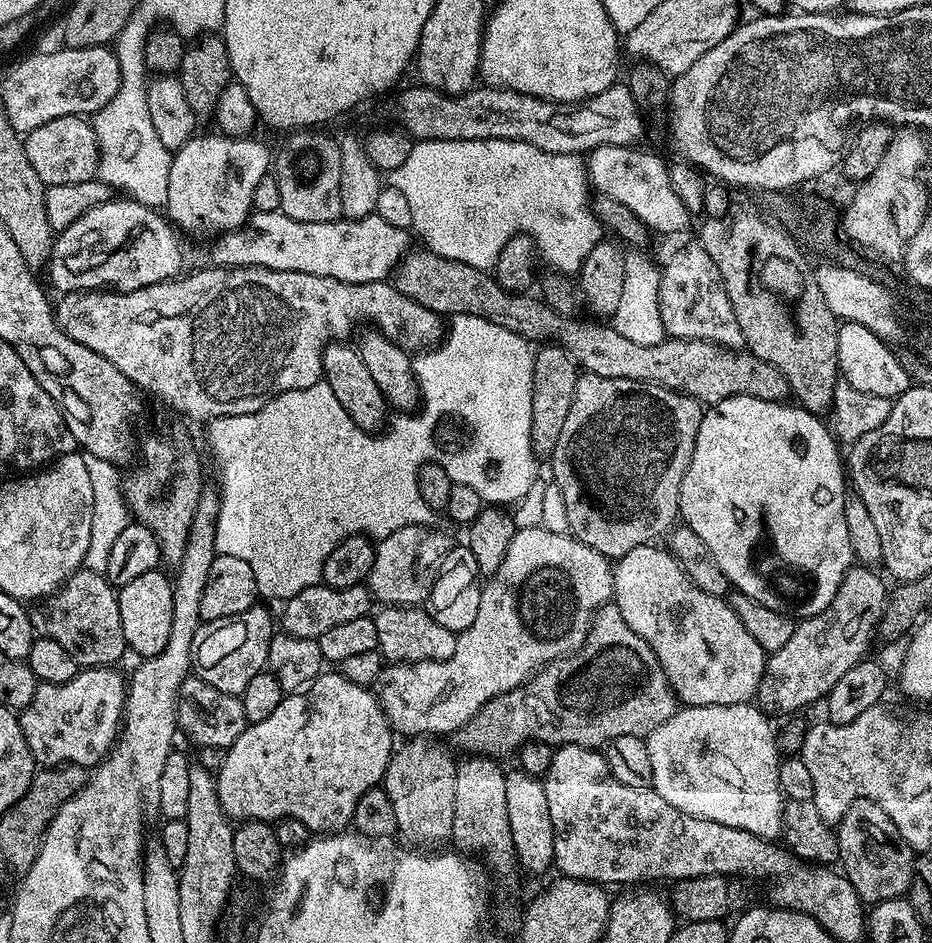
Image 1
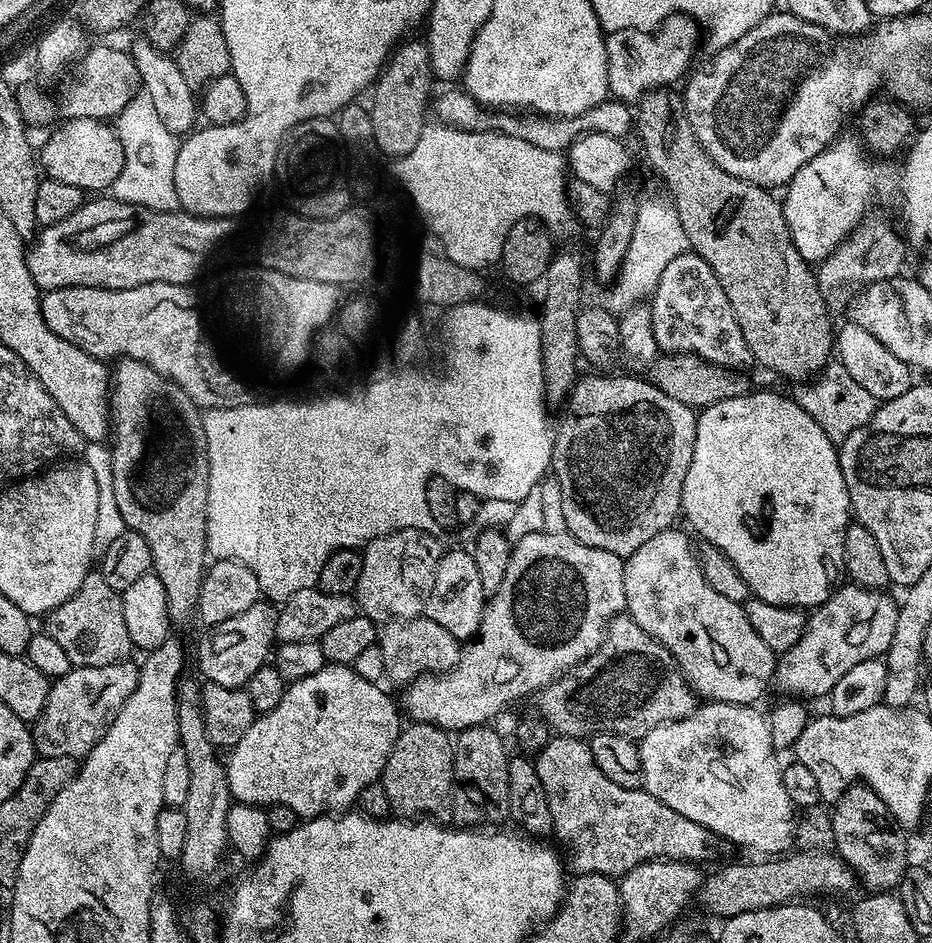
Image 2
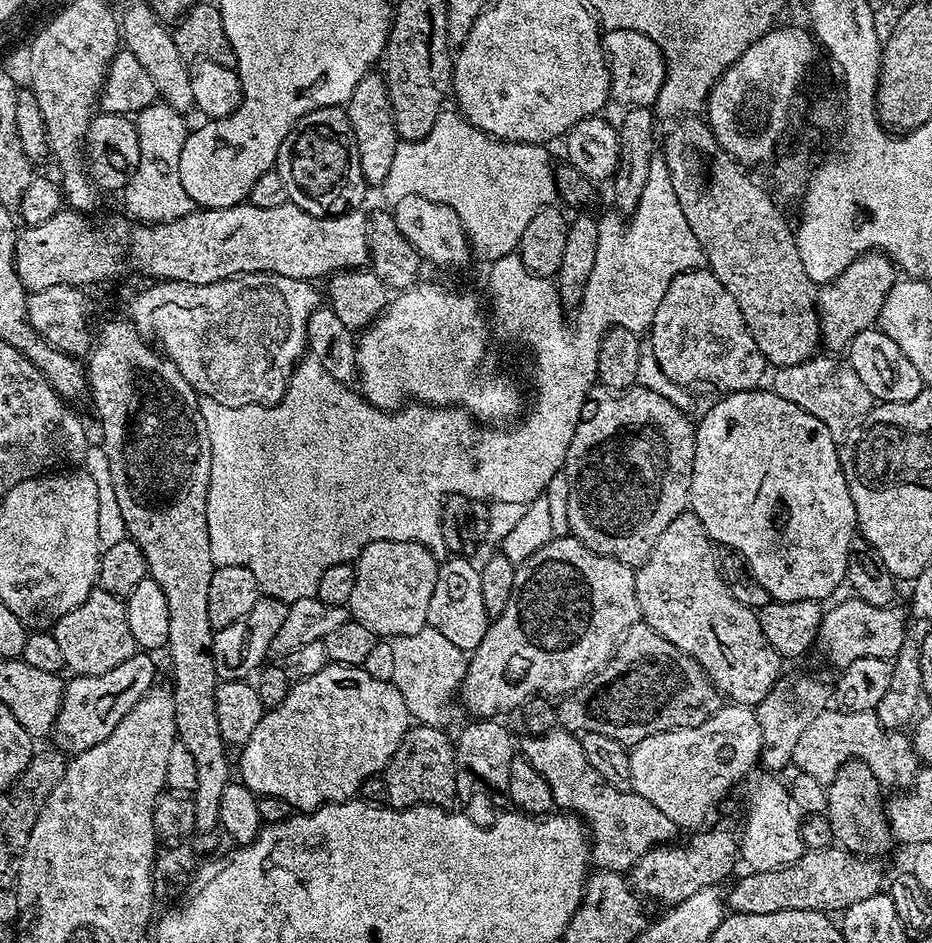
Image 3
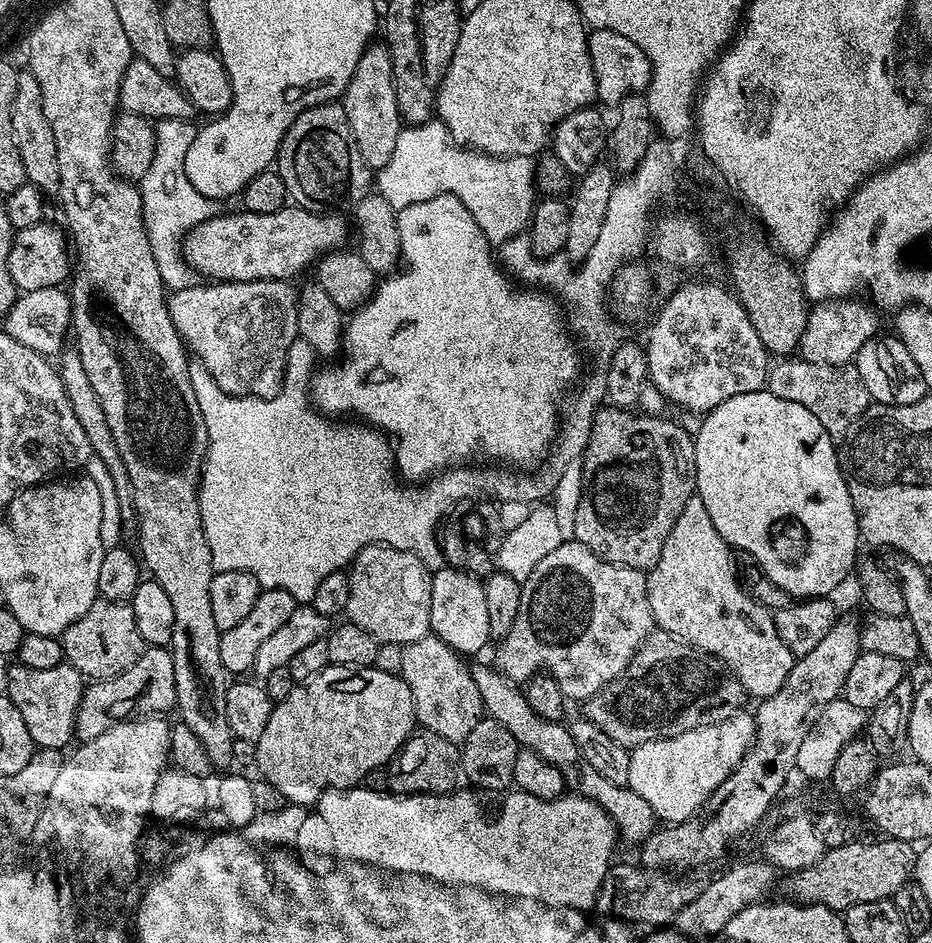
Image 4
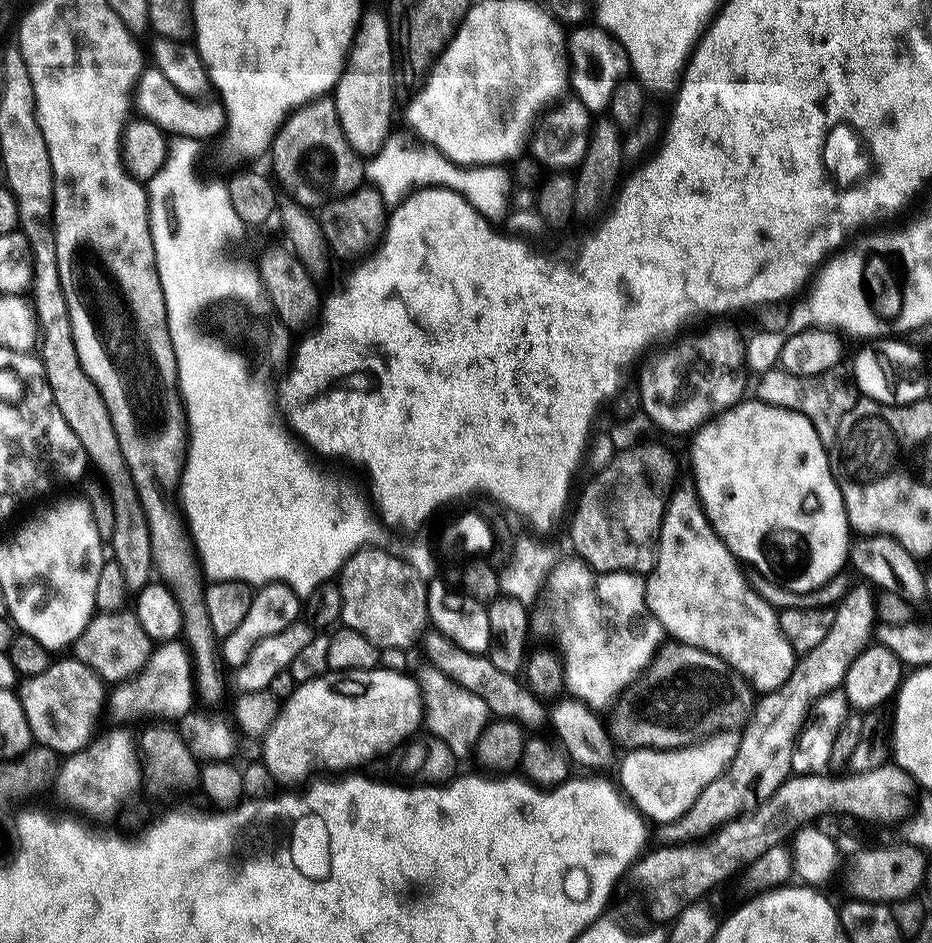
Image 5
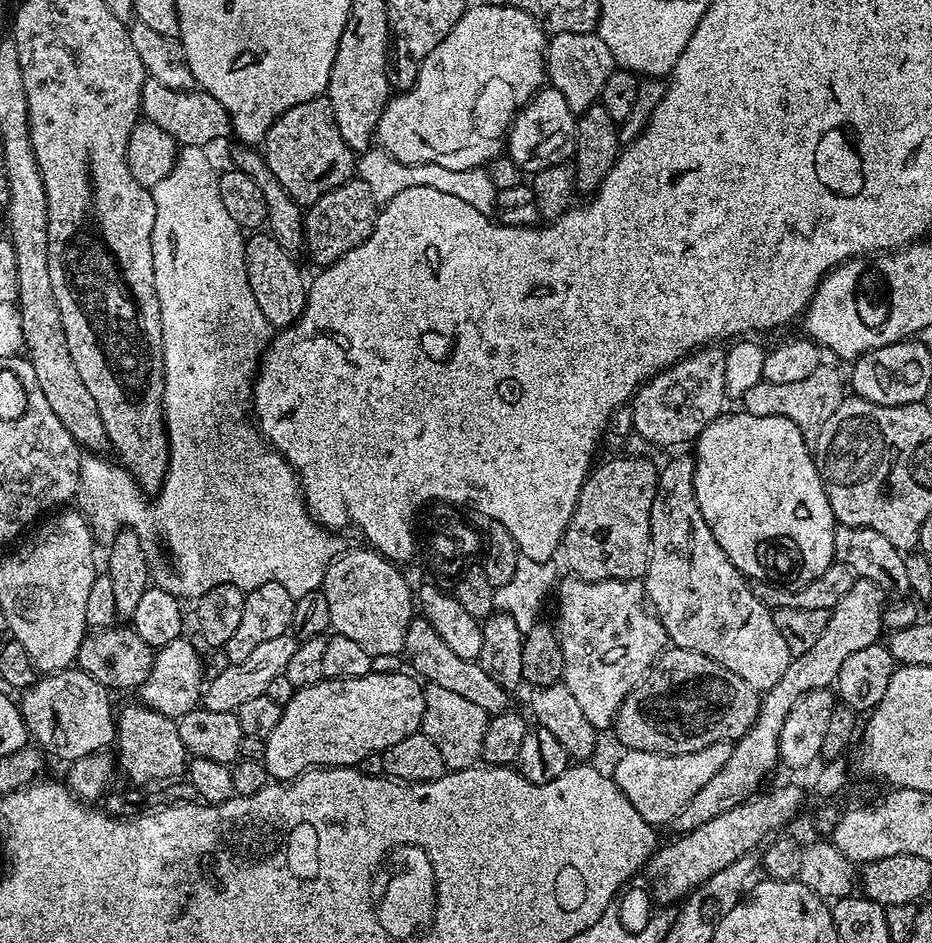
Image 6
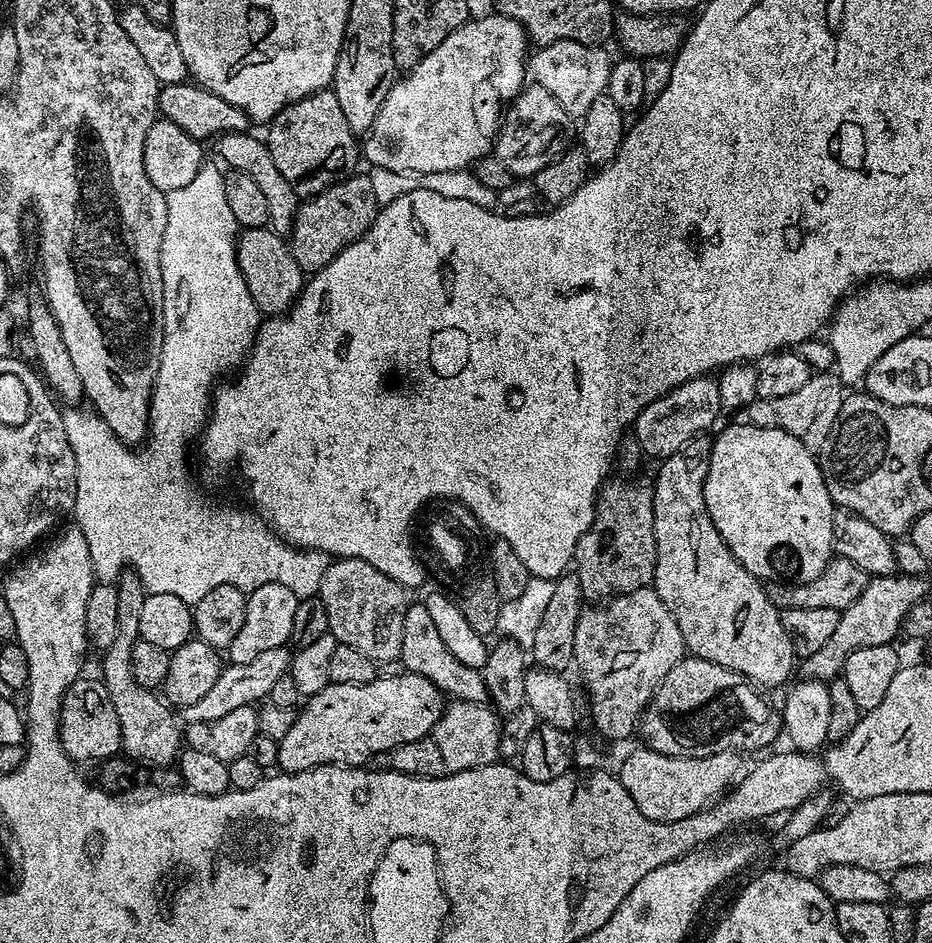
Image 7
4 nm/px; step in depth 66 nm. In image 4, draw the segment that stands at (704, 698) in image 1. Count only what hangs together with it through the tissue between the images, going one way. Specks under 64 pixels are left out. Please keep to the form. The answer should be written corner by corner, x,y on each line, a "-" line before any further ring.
694,494
686,502
682,514
664,539
656,563
647,569
644,594
648,598
649,613
659,631
676,637
705,657
713,656
714,659
721,660
728,667
729,674
753,696
753,701
759,702
770,698
770,694
774,694
782,686
782,682
786,682
794,657
772,629
769,609
751,600
740,587
728,552
730,553
730,546
720,537
718,530
714,530
700,497

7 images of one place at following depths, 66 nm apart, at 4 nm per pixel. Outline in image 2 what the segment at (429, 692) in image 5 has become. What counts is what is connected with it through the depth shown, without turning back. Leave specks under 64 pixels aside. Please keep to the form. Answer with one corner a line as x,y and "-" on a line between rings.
421,614
415,620
390,620
379,629
378,645
385,662
385,677
399,686
408,686
429,674
449,672
460,660
461,641
449,634
438,622

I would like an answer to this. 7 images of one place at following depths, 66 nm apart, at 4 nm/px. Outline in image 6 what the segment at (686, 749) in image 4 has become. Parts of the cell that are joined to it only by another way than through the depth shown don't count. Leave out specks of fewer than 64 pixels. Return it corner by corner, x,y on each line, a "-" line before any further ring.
725,742
711,744
697,752
687,752
677,756
663,756
661,752
625,751
624,757
616,764
614,779
627,798
642,814
642,818
653,826
667,825
680,811
722,770
726,758
732,752
733,745

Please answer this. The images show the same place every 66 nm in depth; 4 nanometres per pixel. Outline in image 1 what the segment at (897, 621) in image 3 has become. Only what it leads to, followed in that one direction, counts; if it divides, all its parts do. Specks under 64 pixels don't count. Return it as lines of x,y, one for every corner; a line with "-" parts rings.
868,566
849,568
834,594
834,602
830,602
830,606
826,606
822,614
803,617
797,623
794,634
790,634
786,646
782,646
782,650
774,650
770,653
765,659
762,682
755,694
759,707
765,713
792,712
788,714
796,714
799,713
796,712
799,708
804,708
807,704
814,703
815,700
823,701
828,691
834,686
834,682
838,682
838,678
842,678
846,670
850,670
869,655
868,647
872,644
872,636
874,640
880,620
890,604
890,592
884,589
885,577
881,576

